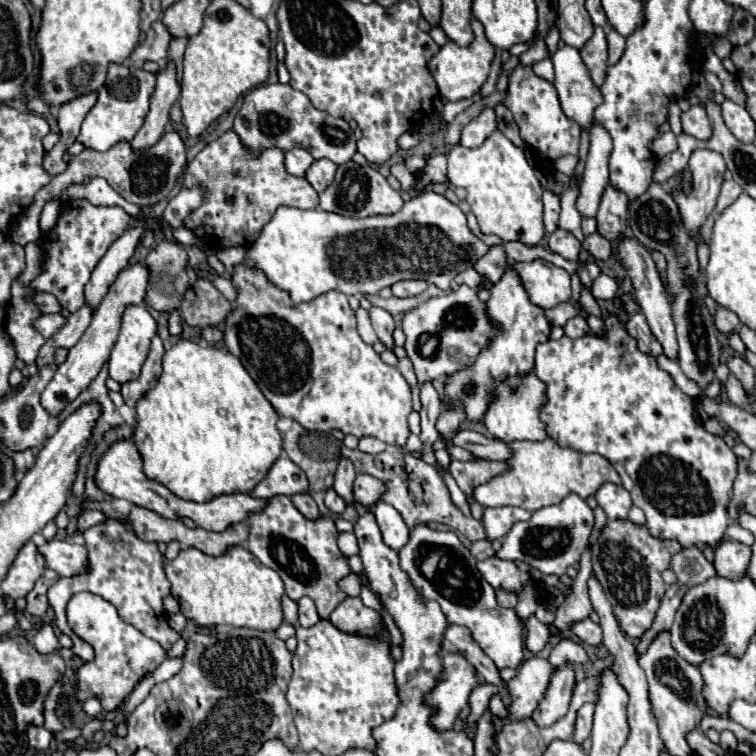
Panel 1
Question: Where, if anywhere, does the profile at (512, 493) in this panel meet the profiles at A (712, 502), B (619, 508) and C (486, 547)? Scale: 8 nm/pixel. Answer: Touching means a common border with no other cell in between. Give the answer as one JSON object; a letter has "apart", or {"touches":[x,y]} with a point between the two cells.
{"A":{"touches":[597,454]},"B":{"touches":[606,482]},"C":"apart"}

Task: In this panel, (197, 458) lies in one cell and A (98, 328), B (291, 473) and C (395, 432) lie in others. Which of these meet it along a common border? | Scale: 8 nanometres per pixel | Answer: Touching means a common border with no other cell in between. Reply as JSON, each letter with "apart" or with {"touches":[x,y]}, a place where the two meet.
{"A":"apart","B":{"touches":[267,472]},"C":{"touches":[251,378]}}

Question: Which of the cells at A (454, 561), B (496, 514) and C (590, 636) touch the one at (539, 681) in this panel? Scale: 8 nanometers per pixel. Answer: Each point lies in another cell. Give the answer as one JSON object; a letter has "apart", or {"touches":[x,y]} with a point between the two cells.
{"A":{"touches":[521,663]},"B":"apart","C":"apart"}

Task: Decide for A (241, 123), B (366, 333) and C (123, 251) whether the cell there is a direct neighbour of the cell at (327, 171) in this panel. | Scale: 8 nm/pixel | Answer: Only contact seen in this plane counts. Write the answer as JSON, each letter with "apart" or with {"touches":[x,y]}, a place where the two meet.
{"A":{"touches":[327,158]},"B":"apart","C":"apart"}

